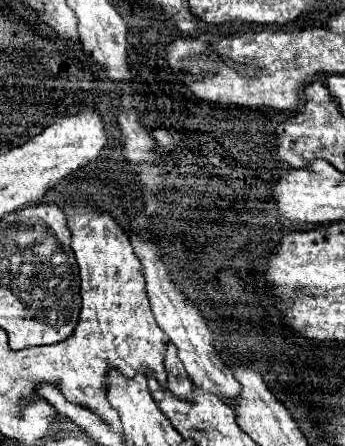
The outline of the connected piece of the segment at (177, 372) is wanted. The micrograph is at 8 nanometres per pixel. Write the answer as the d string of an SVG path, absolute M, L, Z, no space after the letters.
M168 344L164 365L167 372L168 389L180 398L193 399L192 389L193 383L190 381L183 364L178 359L177 348L174 344Z

